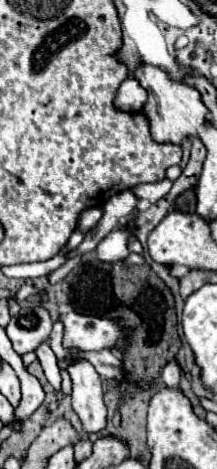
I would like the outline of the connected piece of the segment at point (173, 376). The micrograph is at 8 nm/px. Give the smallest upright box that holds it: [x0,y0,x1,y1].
[161,360,179,388]

